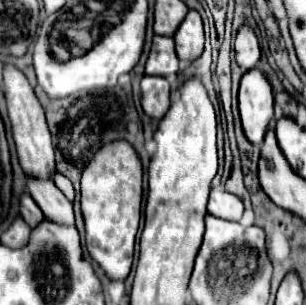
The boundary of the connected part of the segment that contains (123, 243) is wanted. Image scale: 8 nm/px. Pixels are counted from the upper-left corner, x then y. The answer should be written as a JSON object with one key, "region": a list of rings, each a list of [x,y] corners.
{"region":[[[127,141],[101,147],[87,163],[81,177],[81,213],[85,221],[85,247],[91,259],[105,271],[111,281],[125,281],[131,263],[135,235],[141,217],[143,169],[137,153]]]}

